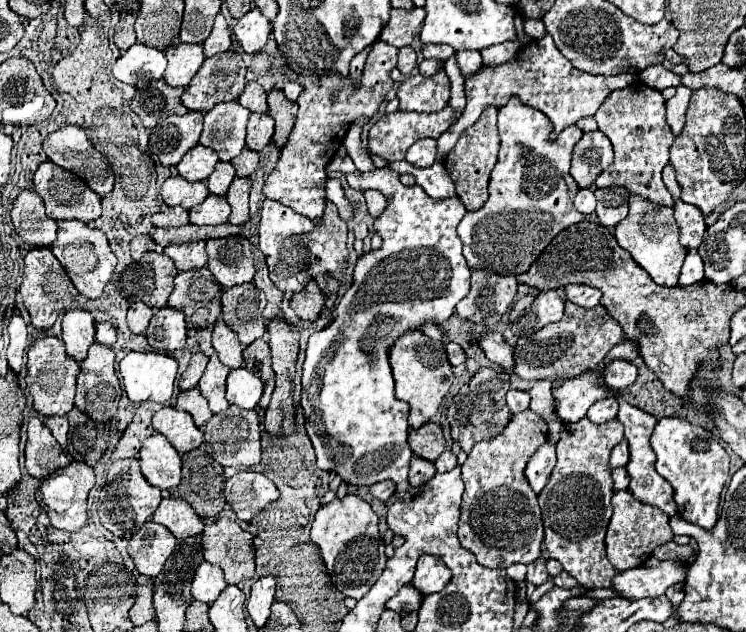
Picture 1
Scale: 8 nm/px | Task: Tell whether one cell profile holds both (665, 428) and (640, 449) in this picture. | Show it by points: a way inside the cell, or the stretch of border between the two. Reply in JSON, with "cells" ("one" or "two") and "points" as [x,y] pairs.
{"cells":"two","points":[[657,419],[650,438],[652,450],[654,450],[657,456],[655,467],[658,474],[665,478],[673,488],[673,497],[677,504],[677,515]]}

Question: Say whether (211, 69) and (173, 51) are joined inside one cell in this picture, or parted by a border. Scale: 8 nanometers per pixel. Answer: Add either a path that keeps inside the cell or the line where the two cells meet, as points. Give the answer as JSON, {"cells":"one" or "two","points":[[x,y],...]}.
{"cells":"two","points":[[185,89],[190,85],[192,78],[198,73],[207,57]]}

